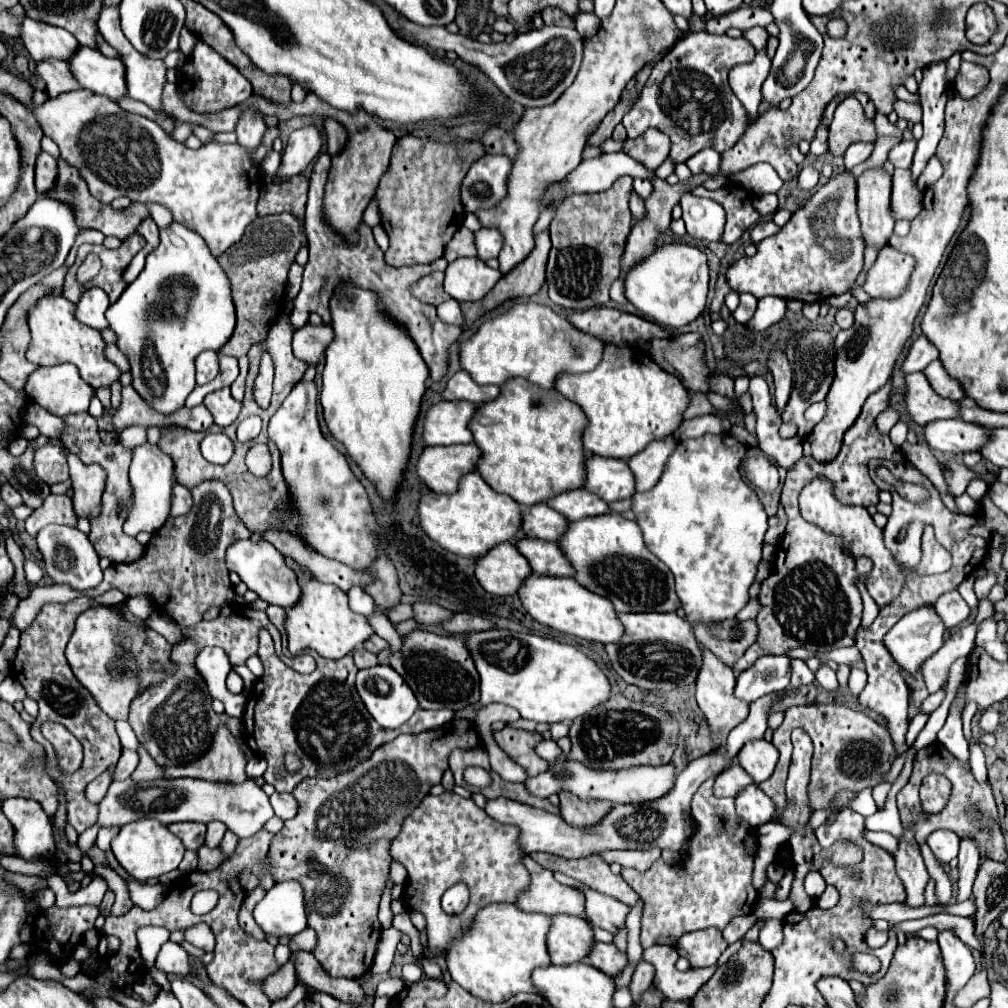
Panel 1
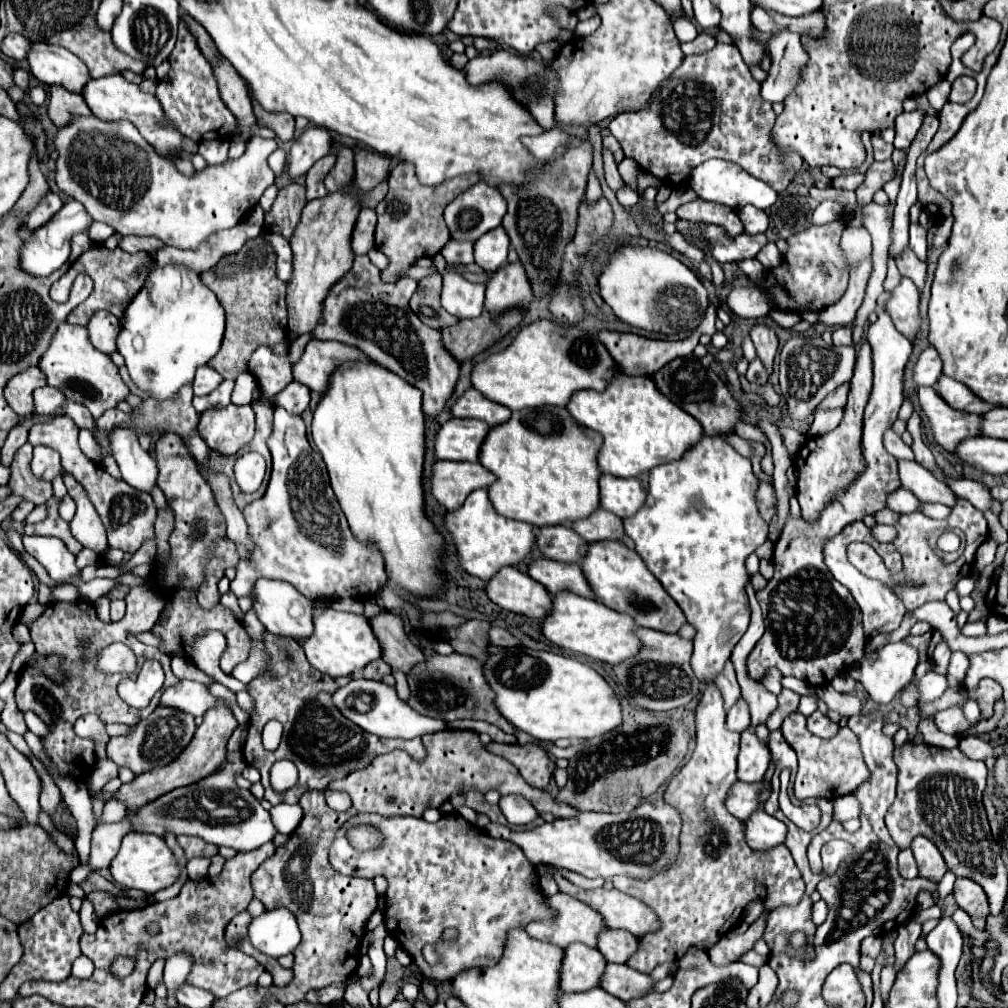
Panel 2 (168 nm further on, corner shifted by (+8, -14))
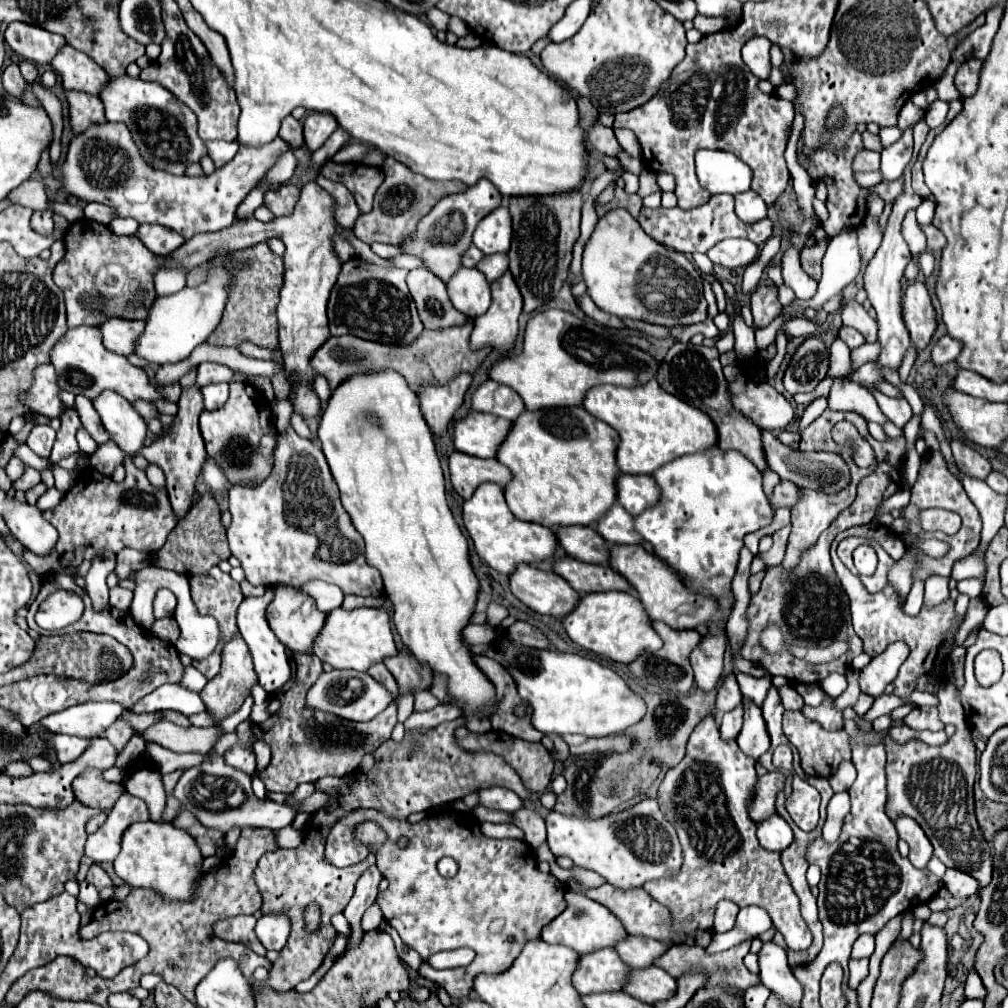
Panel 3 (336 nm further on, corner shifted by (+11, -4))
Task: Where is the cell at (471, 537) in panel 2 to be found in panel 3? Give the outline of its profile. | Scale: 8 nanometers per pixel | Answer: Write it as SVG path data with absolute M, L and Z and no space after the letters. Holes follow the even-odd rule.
M485 482L475 490L473 498L463 504L463 524L467 526L467 532L481 560L507 576L515 572L519 564L533 564L551 558L557 548L557 536L553 530L533 522L523 522L511 514L499 484Z

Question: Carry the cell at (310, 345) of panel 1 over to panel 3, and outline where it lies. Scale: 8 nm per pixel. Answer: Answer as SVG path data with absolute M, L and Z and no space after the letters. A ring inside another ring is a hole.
M467 320L461 328L445 328L445 330L423 330L411 344L381 344L363 340L357 336L333 336L329 338L313 356L311 364L317 374L325 376L335 390L343 380L349 380L357 374L369 374L369 372L381 372L381 370L395 370L399 372L413 392L419 392L425 386L439 386L447 384L461 372L473 374L485 356L491 352L491 348L483 348L477 352L471 352L469 348L469 336L473 330L473 320Z

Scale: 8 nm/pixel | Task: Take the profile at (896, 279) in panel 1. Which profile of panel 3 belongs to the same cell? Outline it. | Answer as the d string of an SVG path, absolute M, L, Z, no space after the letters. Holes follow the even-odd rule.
M921 282L909 284L903 294L903 320L911 332L911 342L917 350L927 348L937 328L937 314L931 296Z

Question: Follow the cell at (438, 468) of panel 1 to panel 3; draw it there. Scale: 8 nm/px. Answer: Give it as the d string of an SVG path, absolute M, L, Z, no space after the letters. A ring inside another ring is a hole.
M453 452L449 456L449 472L455 492L465 500L469 500L477 486L483 482L497 482L499 486L505 486L513 478L509 468L503 466L499 460L483 460L461 452Z

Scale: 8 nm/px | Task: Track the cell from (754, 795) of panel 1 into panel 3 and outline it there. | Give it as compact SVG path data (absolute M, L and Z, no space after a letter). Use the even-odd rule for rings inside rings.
M777 814L777 816L771 816L771 820L757 824L757 838L761 846L765 846L767 850L783 852L791 846L793 832L791 832L791 826Z

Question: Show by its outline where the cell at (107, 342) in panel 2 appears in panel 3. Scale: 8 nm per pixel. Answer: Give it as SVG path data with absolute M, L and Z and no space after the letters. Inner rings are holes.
M121 318L107 320L101 326L103 344L107 350L113 350L115 354L121 354L121 356L135 354L137 338L143 330L145 330L145 322L141 320L121 320Z

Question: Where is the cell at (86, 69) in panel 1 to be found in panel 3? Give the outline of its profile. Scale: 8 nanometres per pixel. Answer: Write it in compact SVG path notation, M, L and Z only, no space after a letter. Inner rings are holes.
M129 76L111 78L99 98L105 104L107 120L123 122L129 128L141 158L151 168L181 176L189 164L199 162L207 154L207 146L197 134L195 114L157 82L141 82L139 78Z

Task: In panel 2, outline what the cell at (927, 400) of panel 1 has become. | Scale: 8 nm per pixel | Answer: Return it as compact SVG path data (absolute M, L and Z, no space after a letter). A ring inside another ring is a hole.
M920 386L918 400L924 416L930 422L934 442L944 450L952 452L960 440L980 434L980 430L976 430L976 422L980 422L980 416L952 410L942 398L938 398L934 388Z

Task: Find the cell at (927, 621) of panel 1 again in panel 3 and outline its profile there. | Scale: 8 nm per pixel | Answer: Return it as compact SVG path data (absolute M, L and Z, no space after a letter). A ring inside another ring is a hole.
M901 642L891 644L881 656L875 656L859 674L861 692L867 696L873 696L873 698L881 696L885 686L895 680L899 668L907 656L909 656L909 648Z

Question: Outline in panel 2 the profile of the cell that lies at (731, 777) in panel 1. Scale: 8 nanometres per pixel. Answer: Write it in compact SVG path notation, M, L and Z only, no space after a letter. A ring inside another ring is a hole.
M736 782L730 788L730 792L728 792L726 800L724 800L726 810L732 816L736 816L738 820L746 820L754 810L758 810L756 794L760 794L760 786L762 786L762 782L756 782L756 786L748 786L744 782Z

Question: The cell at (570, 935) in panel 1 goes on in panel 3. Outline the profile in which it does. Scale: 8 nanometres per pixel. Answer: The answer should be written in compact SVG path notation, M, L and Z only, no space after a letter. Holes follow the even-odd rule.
M605 948L603 952L593 952L593 956L581 956L577 972L573 974L573 984L579 994L595 994L595 992L619 992L623 990L629 966L619 958L613 948Z

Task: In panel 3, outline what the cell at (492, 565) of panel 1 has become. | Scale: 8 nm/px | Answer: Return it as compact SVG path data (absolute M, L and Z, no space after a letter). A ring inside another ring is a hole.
M521 564L517 572L509 576L511 592L537 614L547 614L553 618L567 616L581 600L567 580L555 572L543 572L533 566Z

